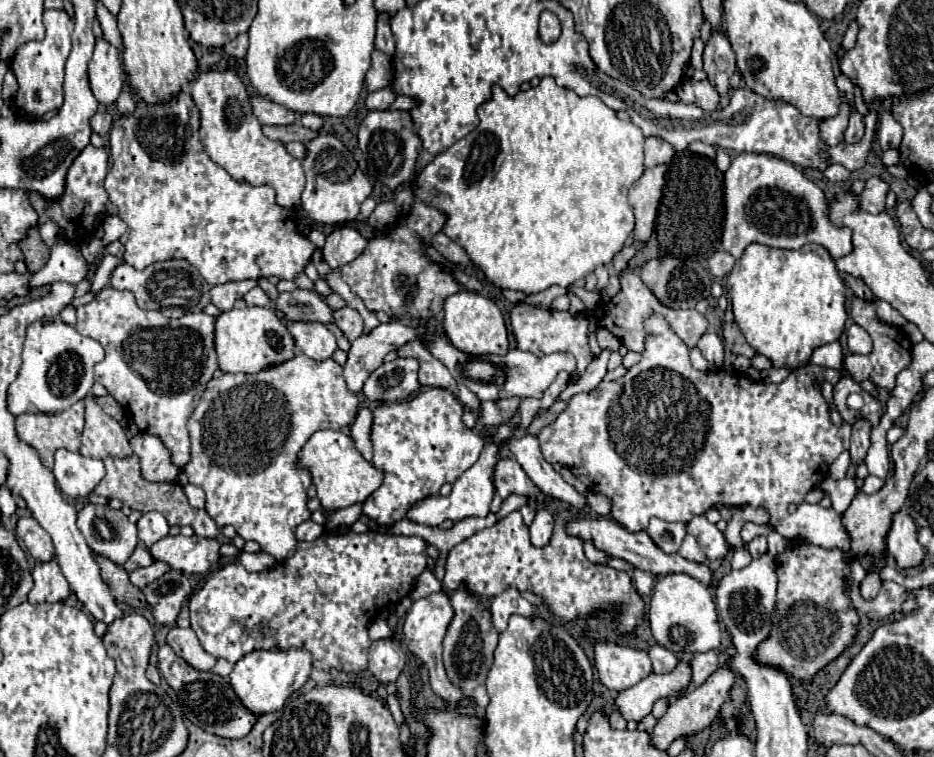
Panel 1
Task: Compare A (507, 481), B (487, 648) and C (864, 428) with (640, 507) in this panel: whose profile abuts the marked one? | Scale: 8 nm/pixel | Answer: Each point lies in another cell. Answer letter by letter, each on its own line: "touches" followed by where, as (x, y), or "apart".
A: apart
B: apart
C: touches (850, 437)

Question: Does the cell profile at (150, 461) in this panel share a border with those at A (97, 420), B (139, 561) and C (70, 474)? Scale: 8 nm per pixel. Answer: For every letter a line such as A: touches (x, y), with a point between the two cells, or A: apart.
A: touches (130, 446)
B: apart
C: apart

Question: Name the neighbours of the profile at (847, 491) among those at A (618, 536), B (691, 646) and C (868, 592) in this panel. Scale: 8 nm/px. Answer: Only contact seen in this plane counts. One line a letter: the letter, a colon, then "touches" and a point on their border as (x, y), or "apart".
A: apart
B: apart
C: apart

